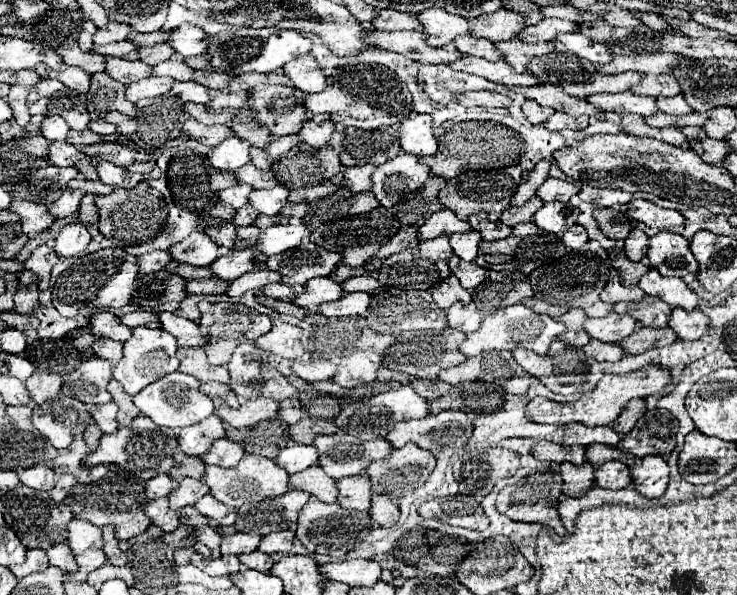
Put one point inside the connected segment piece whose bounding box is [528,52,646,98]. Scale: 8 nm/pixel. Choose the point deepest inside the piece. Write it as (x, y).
(578, 76)

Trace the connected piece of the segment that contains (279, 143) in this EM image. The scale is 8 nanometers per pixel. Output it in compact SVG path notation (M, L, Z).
M290 134L290 136L278 136L276 140L272 140L270 144L268 144L268 148L266 148L266 152L270 154L270 156L274 156L274 158L278 158L278 156L282 156L282 154L286 154L290 148L294 148L294 146L298 146L302 140L300 140L300 136L298 134Z

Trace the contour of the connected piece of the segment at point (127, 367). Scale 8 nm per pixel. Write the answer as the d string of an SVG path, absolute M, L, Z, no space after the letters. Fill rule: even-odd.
M136 326L134 336L128 342L124 342L124 358L114 366L112 376L124 386L124 390L128 394L134 396L148 384L156 382L158 378L178 370L180 360L178 360L176 352L178 352L178 340L174 340L174 336L170 332L166 332L164 328L152 330L148 326Z

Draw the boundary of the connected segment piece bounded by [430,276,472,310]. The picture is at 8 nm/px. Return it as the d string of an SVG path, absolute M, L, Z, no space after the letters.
M450 276L450 280L444 280L440 282L436 288L430 290L432 296L434 296L434 302L442 308L442 310L448 310L452 304L456 302L464 302L464 304L470 304L472 302L472 294L462 288L462 284L458 282L456 276Z

